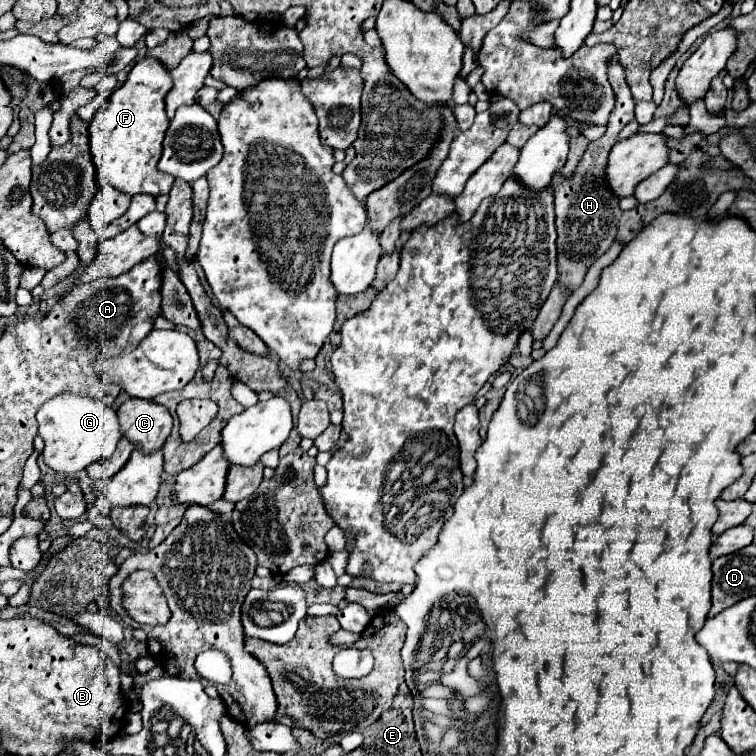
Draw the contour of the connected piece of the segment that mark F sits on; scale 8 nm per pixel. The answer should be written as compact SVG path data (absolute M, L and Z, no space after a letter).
M145 57L135 63L127 81L113 91L107 105L95 115L89 125L89 147L99 187L113 187L131 197L137 193L157 197L171 191L175 179L157 169L161 141L169 127L169 119L165 117L165 93L171 83L169 71Z

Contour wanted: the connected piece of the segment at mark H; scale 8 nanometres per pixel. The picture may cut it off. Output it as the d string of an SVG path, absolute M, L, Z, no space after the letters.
M617 55L609 61L609 83L617 95L617 111L613 111L613 117L607 125L607 133L589 145L585 151L585 157L581 159L581 165L575 169L571 181L565 181L561 173L555 173L553 189L555 189L555 227L557 227L557 249L559 249L559 277L565 277L565 285L569 289L577 289L583 283L583 277L593 261L597 261L613 243L617 233L617 217L621 217L619 201L613 199L613 193L603 183L603 169L605 169L605 157L609 155L609 149L617 141L617 133L633 121L633 107L635 101L631 97L629 85L625 81L625 71L619 65Z

